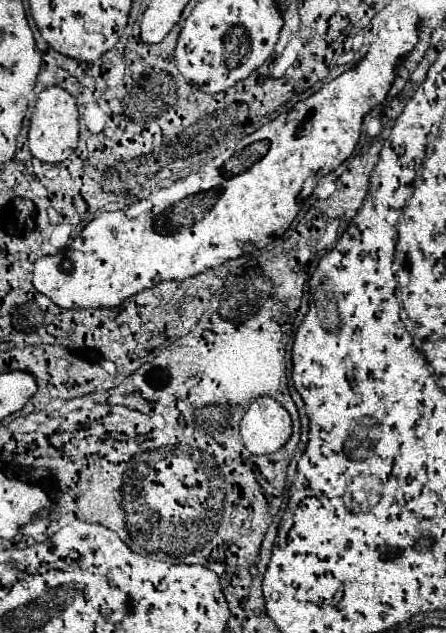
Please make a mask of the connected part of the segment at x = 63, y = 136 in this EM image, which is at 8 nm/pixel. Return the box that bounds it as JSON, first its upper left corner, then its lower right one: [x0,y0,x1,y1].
[27,86,79,164]

